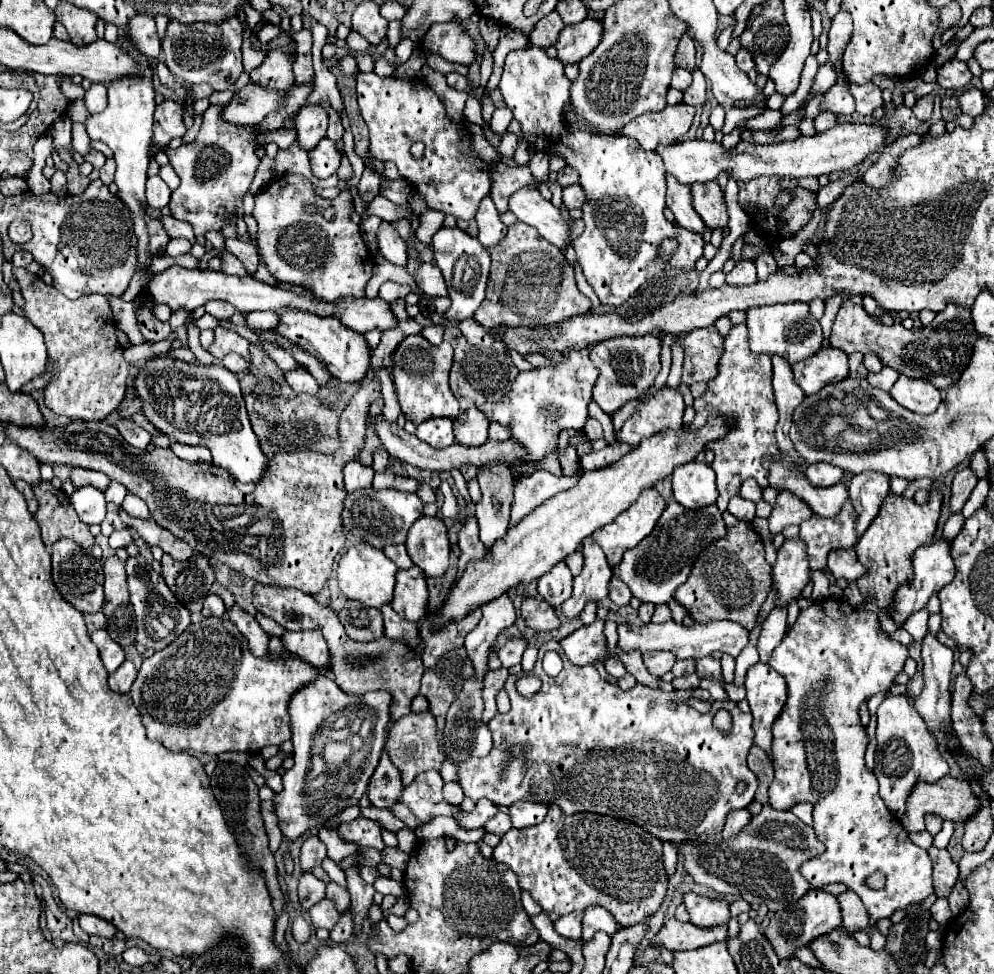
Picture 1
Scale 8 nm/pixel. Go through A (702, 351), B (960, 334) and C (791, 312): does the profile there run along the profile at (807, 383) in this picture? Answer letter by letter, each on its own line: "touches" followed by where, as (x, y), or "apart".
A: apart
B: touches (839, 349)
C: touches (807, 359)

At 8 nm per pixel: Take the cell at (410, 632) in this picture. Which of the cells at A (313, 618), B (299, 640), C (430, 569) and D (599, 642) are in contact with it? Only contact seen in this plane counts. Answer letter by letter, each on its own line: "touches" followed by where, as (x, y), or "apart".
A: touches (401, 641)
B: apart
C: apart
D: apart

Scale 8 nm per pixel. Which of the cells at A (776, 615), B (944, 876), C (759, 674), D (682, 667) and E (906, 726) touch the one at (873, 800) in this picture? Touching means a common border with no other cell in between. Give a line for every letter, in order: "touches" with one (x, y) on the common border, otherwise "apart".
A: touches (776, 646)
B: touches (931, 870)
C: touches (780, 711)
D: apart
E: touches (882, 797)

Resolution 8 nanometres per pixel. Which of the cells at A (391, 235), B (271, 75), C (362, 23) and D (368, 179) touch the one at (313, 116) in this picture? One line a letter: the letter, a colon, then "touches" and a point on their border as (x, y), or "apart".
A: apart
B: apart
C: apart
D: apart

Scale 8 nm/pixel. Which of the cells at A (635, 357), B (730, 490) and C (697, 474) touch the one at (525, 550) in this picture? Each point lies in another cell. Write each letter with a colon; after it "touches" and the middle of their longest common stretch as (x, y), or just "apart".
A: apart
B: touches (707, 422)
C: touches (680, 465)

